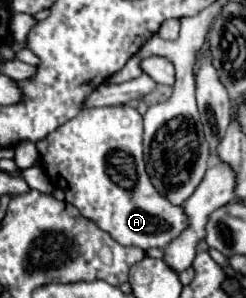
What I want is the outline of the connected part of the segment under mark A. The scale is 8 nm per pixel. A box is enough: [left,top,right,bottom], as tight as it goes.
[37,73,187,251]

